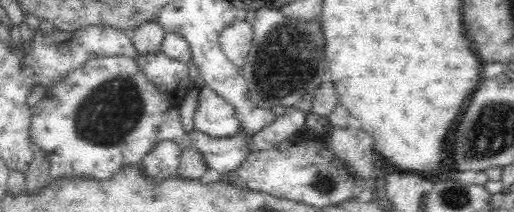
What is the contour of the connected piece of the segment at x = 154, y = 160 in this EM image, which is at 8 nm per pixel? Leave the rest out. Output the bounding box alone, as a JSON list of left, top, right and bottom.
[139,139,181,178]

